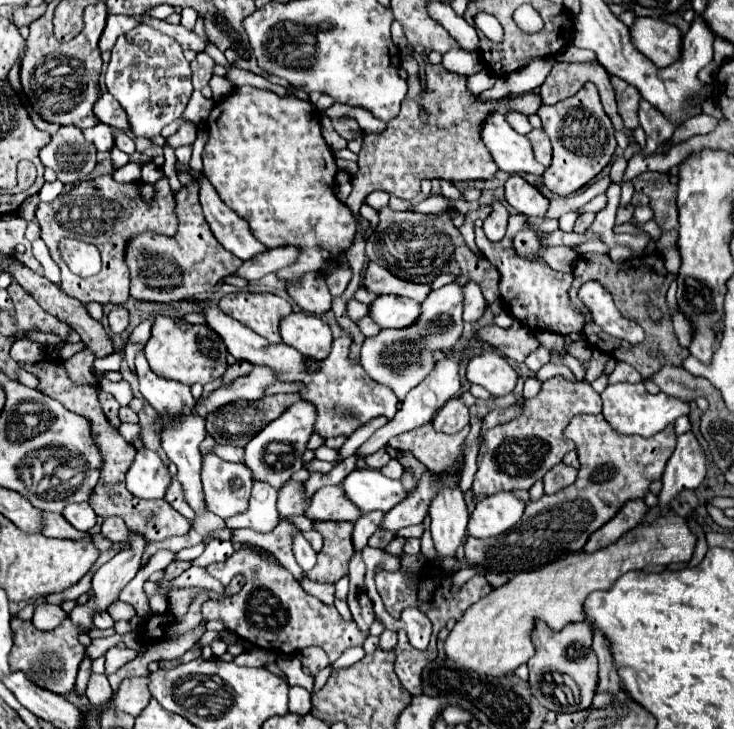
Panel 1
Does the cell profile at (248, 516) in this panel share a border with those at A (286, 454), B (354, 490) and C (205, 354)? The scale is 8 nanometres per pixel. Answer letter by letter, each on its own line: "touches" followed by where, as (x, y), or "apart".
A: touches (266, 483)
B: apart
C: apart

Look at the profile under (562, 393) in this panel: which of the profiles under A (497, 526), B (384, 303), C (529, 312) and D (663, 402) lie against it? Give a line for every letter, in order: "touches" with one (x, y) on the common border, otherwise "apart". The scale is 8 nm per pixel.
A: touches (494, 493)
B: apart
C: apart
D: touches (601, 403)

